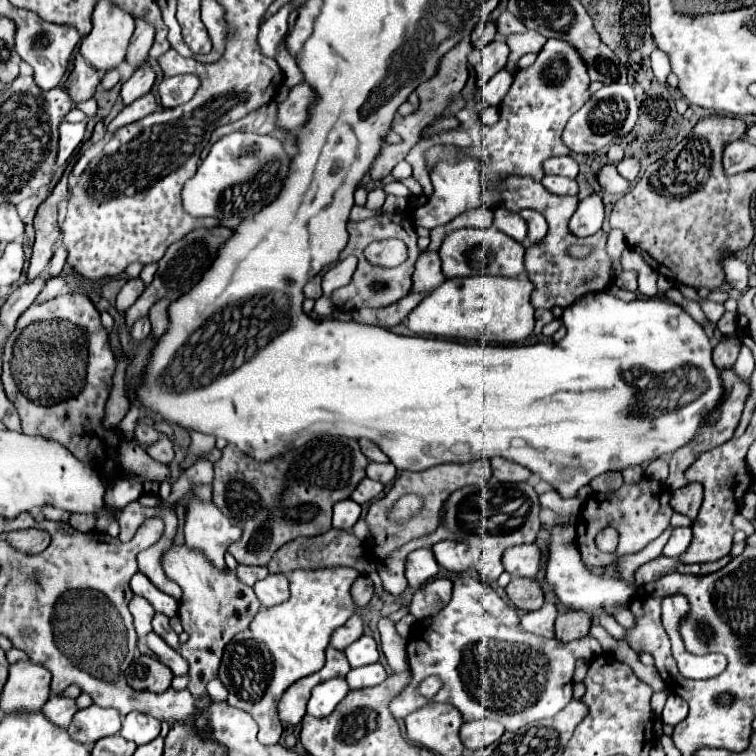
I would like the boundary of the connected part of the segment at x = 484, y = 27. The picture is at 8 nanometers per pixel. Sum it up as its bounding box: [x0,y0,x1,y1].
[473,20,497,50]

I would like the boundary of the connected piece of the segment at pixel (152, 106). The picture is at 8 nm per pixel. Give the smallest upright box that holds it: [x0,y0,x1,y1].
[107,94,163,136]

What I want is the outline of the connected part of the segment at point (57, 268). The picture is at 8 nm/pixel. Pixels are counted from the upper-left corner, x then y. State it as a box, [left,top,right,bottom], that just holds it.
[48,246,67,277]

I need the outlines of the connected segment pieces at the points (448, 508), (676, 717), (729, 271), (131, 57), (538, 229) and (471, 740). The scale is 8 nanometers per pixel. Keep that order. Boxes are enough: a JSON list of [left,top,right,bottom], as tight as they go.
[[377,480,541,596],[661,694,689,726],[723,256,749,292],[125,18,155,68],[519,210,547,244],[461,720,505,750]]

